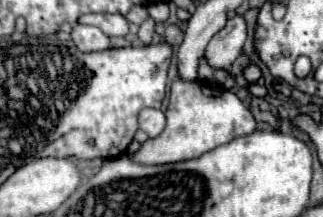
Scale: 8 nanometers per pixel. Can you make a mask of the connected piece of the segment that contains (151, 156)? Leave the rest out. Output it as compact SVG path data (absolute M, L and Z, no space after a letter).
M176 81L172 83L170 91L170 105L166 111L166 129L156 137L142 143L140 151L130 155L136 163L178 163L184 159L200 157L220 145L230 143L240 135L250 135L256 131L256 119L252 111L228 89L208 87L208 83L186 83Z

